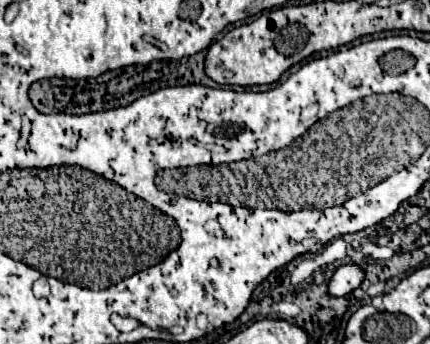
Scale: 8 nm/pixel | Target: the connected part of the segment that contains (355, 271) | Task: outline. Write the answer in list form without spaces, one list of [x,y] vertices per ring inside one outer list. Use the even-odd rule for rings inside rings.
[[[345,264],[341,266],[333,278],[329,280],[329,296],[349,296],[353,290],[357,290],[365,280],[365,270],[357,264]]]

